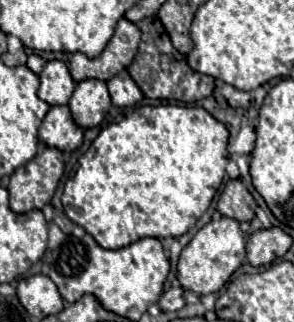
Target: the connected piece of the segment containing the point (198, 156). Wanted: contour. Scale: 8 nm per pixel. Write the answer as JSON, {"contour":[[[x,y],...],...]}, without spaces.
{"contour":[[[157,105],[157,107],[139,107],[135,109],[129,117],[125,117],[119,123],[111,123],[107,125],[97,139],[91,143],[89,151],[85,155],[81,155],[79,159],[79,167],[75,171],[75,175],[65,183],[65,191],[63,191],[63,211],[65,215],[77,223],[79,227],[83,227],[103,249],[121,249],[129,243],[135,243],[143,237],[155,237],[155,239],[165,239],[165,237],[179,237],[183,233],[187,233],[197,219],[209,209],[221,181],[225,175],[225,165],[229,161],[229,153],[227,153],[227,139],[229,139],[229,131],[223,123],[219,123],[215,117],[211,117],[203,107],[179,107],[179,105]]]}

